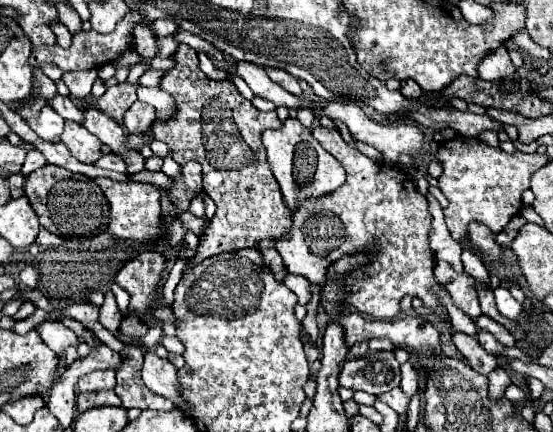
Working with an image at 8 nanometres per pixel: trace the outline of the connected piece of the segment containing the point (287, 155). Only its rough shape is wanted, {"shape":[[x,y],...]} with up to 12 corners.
{"shape":[[297,119],[263,133],[291,213],[345,183]]}

